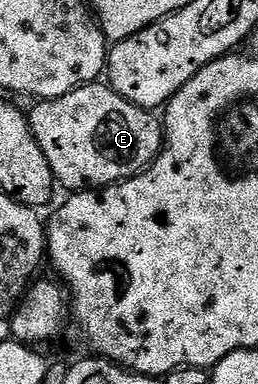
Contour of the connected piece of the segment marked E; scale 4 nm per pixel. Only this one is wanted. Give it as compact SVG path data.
M105 83L84 84L60 98L38 100L34 109L29 109L30 129L40 142L40 150L44 150L44 158L48 158L48 166L52 166L54 179L71 193L101 190L119 184L133 176L138 176L154 163L154 159L162 153L164 124L158 120L153 111L138 108L132 102L120 98Z

